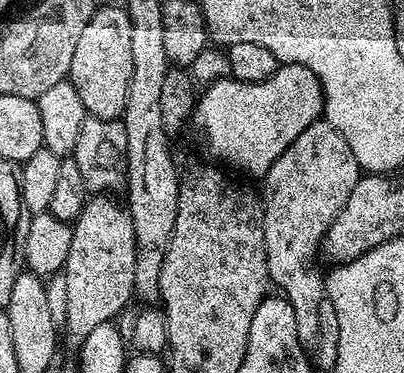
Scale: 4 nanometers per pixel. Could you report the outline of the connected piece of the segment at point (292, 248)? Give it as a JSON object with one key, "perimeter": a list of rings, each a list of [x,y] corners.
{"perimeter":[[[321,118],[306,126],[286,146],[282,158],[262,178],[268,279],[281,288],[277,289],[294,306],[298,342],[306,350],[312,350],[320,340],[320,327],[324,324],[320,307],[326,304],[325,273],[320,273],[312,263],[316,256],[318,260],[328,228],[338,218],[342,206],[346,206],[346,198],[350,198],[350,190],[354,190],[361,175],[360,163],[350,154],[346,138]]]}

